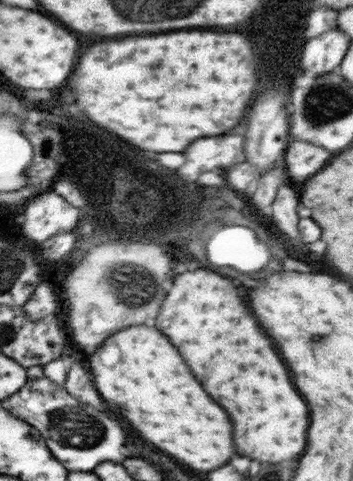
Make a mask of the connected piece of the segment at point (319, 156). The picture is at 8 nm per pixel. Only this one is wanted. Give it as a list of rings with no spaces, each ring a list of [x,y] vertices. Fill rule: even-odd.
[[[303,140],[292,142],[286,150],[286,170],[294,180],[310,178],[318,170],[322,170],[328,160],[330,152],[322,152],[322,148]]]

